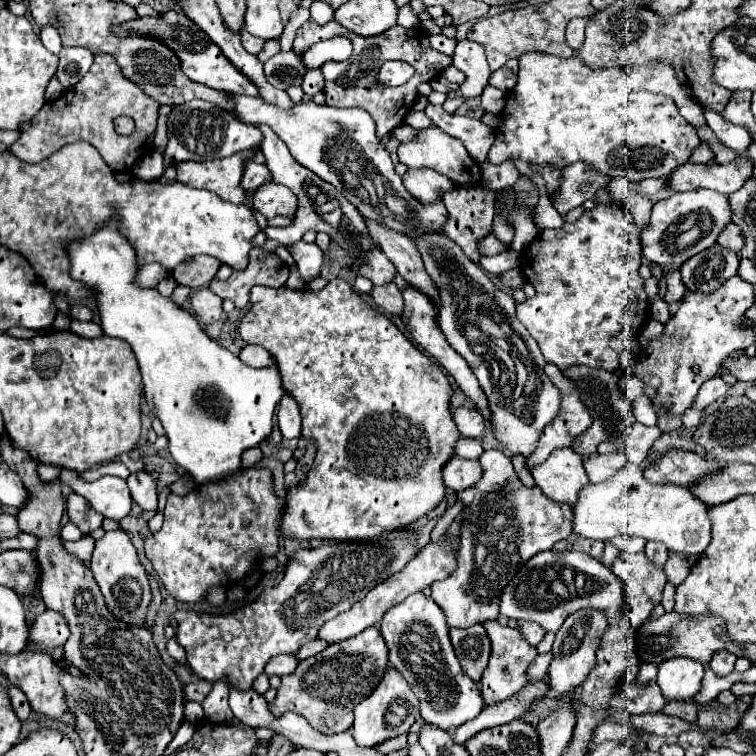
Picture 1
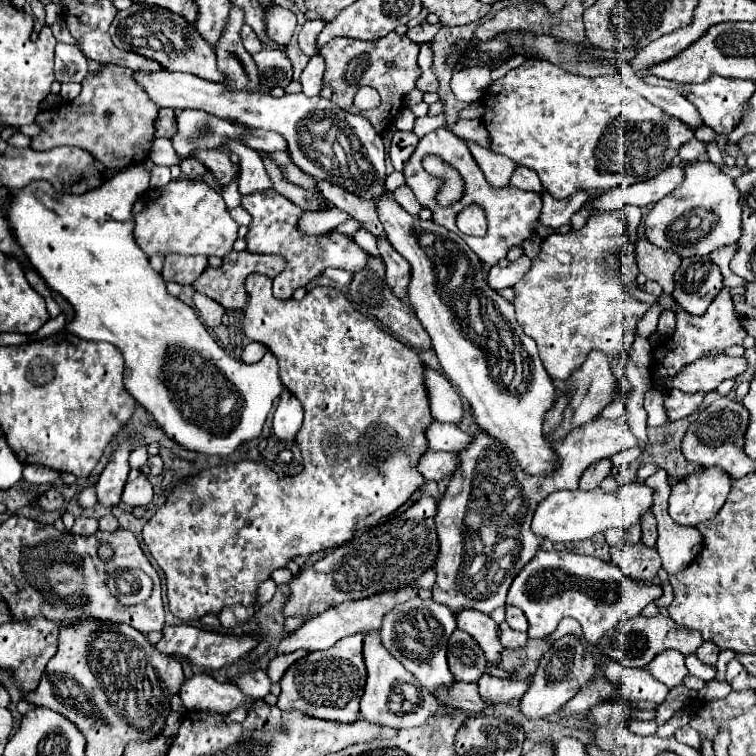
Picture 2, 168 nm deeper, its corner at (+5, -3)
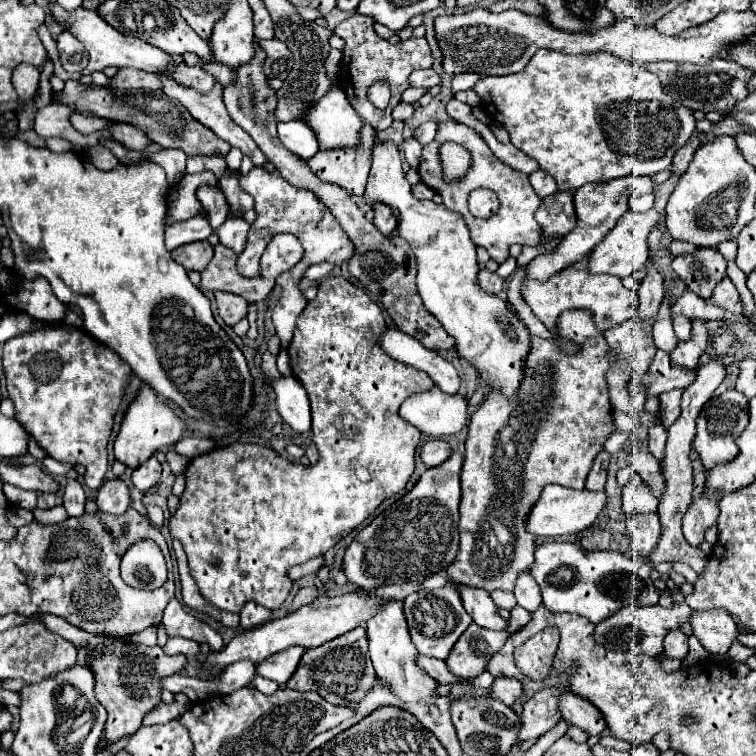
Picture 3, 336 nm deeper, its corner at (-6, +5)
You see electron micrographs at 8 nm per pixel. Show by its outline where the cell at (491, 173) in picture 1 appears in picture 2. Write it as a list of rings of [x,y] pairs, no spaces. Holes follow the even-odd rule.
[[[517,167],[517,171],[511,177],[511,185],[521,189],[521,191],[533,191],[537,195],[543,193],[541,179],[535,175],[533,169],[527,169],[527,167]]]

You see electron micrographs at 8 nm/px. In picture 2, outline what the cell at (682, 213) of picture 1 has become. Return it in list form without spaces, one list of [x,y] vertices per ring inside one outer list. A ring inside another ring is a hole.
[[[711,161],[687,163],[683,185],[649,211],[645,235],[653,245],[671,249],[681,257],[703,257],[735,243],[741,237],[741,205],[733,179]]]

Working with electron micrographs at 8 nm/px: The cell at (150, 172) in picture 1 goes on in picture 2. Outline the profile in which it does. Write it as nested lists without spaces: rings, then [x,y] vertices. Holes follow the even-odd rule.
[[[141,165],[127,167],[121,173],[117,173],[115,177],[105,179],[101,187],[97,187],[93,191],[87,191],[87,193],[81,193],[81,195],[57,193],[57,191],[53,191],[53,185],[51,183],[35,181],[35,183],[29,183],[27,187],[23,187],[21,191],[7,195],[7,199],[5,199],[7,219],[11,221],[9,225],[11,225],[11,231],[15,235],[15,243],[23,249],[23,253],[27,255],[31,267],[41,275],[41,279],[49,285],[49,289],[57,291],[59,295],[63,295],[73,305],[75,319],[71,323],[67,323],[67,329],[73,335],[77,335],[79,339],[85,339],[85,341],[107,341],[107,343],[115,345],[121,351],[121,355],[125,359],[125,389],[137,399],[139,405],[143,405],[153,415],[153,419],[163,427],[163,431],[171,439],[175,439],[179,445],[183,445],[183,447],[187,447],[191,451],[199,451],[199,453],[205,453],[205,455],[229,455],[241,443],[251,441],[251,439],[255,439],[255,437],[261,435],[261,429],[263,429],[263,423],[267,419],[267,413],[269,413],[269,409],[273,405],[273,399],[279,397],[281,391],[283,391],[283,383],[279,379],[279,365],[277,365],[277,359],[275,359],[275,355],[271,351],[267,351],[263,355],[263,359],[259,363],[253,363],[253,365],[247,365],[247,363],[241,363],[241,361],[233,359],[231,355],[227,355],[213,341],[213,337],[207,333],[205,325],[199,321],[197,313],[193,311],[193,307],[189,307],[181,299],[169,295],[167,285],[163,281],[163,275],[151,269],[147,255],[141,251],[141,247],[137,247],[137,241],[133,237],[133,227],[135,227],[135,223],[133,223],[133,203],[147,189],[149,189],[149,171],[145,171],[145,167],[141,167]]]

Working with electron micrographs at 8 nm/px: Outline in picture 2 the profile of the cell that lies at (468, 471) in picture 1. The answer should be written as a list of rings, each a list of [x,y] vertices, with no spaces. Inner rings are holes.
[[[425,451],[421,455],[417,469],[419,473],[429,479],[429,481],[441,481],[447,475],[453,475],[457,471],[457,455],[455,453],[445,453],[445,451]]]

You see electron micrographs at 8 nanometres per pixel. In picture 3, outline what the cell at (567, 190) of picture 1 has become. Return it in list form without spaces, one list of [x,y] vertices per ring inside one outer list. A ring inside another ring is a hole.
[[[558,191],[542,199],[542,205],[536,211],[536,221],[544,231],[544,241],[548,243],[552,235],[566,235],[576,227],[576,211],[574,211],[574,193]]]

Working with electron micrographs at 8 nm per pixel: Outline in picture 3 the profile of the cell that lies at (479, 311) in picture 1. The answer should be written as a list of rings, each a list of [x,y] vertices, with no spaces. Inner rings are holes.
[[[390,141],[372,147],[372,169],[364,201],[368,207],[384,203],[398,209],[398,231],[416,255],[416,285],[426,311],[442,323],[448,335],[454,337],[456,353],[478,371],[478,377],[488,383],[490,391],[514,399],[524,381],[524,365],[532,351],[532,335],[506,301],[480,287],[476,245],[470,239],[462,215],[448,211],[434,201],[420,201],[410,193],[410,183],[404,177],[398,149]]]

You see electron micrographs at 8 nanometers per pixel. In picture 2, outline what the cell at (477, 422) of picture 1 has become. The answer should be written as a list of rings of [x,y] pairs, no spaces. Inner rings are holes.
[[[425,367],[423,383],[427,387],[431,415],[443,423],[459,423],[463,417],[463,403],[449,379],[445,379],[445,375],[437,373],[435,369]]]

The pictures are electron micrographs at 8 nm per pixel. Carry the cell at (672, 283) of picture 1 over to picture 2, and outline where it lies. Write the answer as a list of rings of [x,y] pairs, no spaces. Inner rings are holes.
[[[637,239],[637,265],[639,271],[657,281],[665,293],[673,291],[673,271],[677,271],[681,257],[671,249],[661,249],[645,239]]]

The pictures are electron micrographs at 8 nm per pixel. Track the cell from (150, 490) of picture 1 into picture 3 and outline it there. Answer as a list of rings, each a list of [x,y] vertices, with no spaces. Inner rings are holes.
[[[150,457],[146,463],[140,465],[140,469],[132,473],[132,483],[138,491],[146,493],[160,481],[160,473],[162,473],[162,465],[158,463],[156,457]]]

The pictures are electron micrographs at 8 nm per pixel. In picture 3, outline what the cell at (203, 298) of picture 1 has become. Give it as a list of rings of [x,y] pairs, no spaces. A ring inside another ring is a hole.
[[[216,291],[214,297],[216,297],[216,305],[218,305],[218,315],[224,319],[224,323],[234,325],[242,317],[246,317],[246,313],[248,313],[246,299],[232,295],[232,293],[222,293],[222,291]]]

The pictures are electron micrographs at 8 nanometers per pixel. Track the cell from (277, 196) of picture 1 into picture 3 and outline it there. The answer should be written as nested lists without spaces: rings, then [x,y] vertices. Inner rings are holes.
[[[160,79],[160,81],[164,83],[164,93],[166,93],[168,97],[180,101],[196,121],[200,121],[204,127],[208,127],[210,131],[214,131],[220,139],[228,141],[232,147],[238,147],[244,155],[248,155],[248,157],[252,159],[254,167],[264,167],[264,165],[268,163],[268,157],[260,151],[260,147],[254,143],[254,139],[252,139],[242,127],[238,127],[238,125],[232,121],[232,117],[228,115],[228,111],[226,111],[226,107],[224,107],[224,101],[222,101],[222,85],[216,87],[216,91],[212,91],[212,95],[196,95],[196,91],[188,91],[186,87],[180,87],[178,83],[172,83],[172,79]]]

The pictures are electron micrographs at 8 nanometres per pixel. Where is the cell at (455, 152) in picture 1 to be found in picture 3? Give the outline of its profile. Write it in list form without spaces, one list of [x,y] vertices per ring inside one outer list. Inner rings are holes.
[[[448,121],[448,123],[440,123],[438,125],[438,133],[434,137],[432,143],[428,143],[424,149],[422,149],[422,167],[420,167],[420,177],[422,181],[430,187],[430,189],[436,189],[436,193],[442,195],[444,199],[444,205],[456,213],[460,213],[466,221],[466,225],[470,227],[470,237],[476,245],[482,245],[490,257],[498,263],[506,261],[508,259],[508,247],[518,243],[522,247],[526,245],[540,245],[544,241],[544,235],[542,235],[542,229],[540,225],[536,223],[534,219],[534,213],[536,209],[540,207],[540,197],[534,193],[530,181],[528,181],[528,175],[524,173],[518,173],[518,171],[512,171],[510,167],[504,167],[494,155],[492,151],[488,151],[488,145],[484,143],[484,139],[480,139],[480,135],[476,135],[470,127],[464,127],[462,123],[456,123],[456,121]],[[444,141],[454,141],[454,143],[460,143],[462,147],[466,147],[470,153],[472,153],[472,167],[470,171],[458,183],[444,183],[442,181],[442,167],[440,167],[440,161],[438,161],[438,147],[444,143]],[[478,188],[487,188],[496,191],[496,195],[500,197],[500,211],[496,215],[492,215],[490,219],[482,221],[482,219],[476,219],[468,213],[468,198],[469,194]]]

